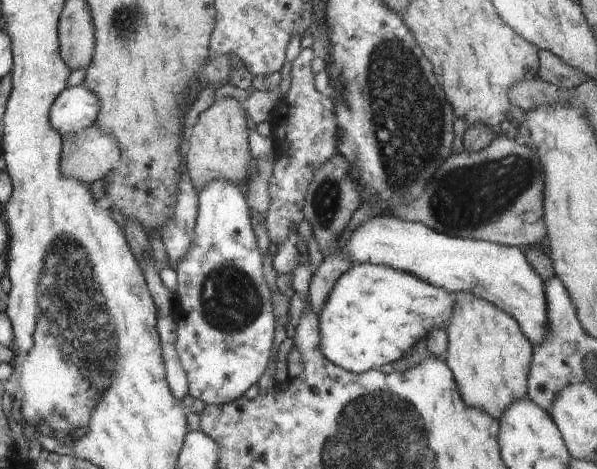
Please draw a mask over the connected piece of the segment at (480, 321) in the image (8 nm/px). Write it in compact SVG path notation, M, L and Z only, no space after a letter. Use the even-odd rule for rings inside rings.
M457 292L447 333L445 362L453 373L459 394L469 408L479 408L499 420L503 412L527 398L533 345L513 316L470 292Z

